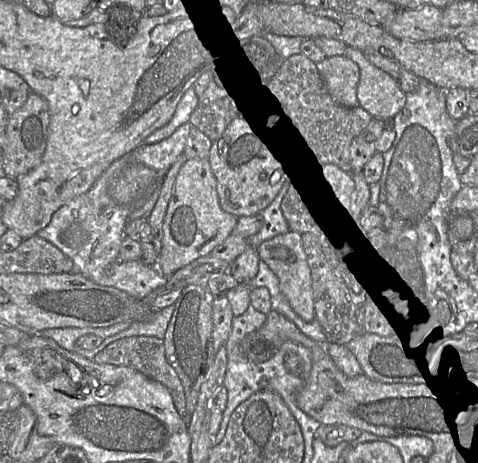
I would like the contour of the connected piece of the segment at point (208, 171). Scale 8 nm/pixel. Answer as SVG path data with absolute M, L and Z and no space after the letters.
M208 158L187 160L177 174L164 217L161 249L156 261L158 271L168 278L197 258L208 255L226 240L237 222L237 216L224 211L220 206L217 180Z

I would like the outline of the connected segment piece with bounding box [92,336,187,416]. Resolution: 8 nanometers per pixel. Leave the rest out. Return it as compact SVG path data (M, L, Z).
M131 336L122 338L109 344L92 360L99 364L112 364L130 367L161 383L169 390L177 412L181 416L187 414L184 389L176 371L166 360L163 339L152 336Z

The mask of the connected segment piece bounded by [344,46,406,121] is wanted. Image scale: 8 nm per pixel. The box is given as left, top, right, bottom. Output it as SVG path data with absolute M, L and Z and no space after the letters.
M347 46L344 56L355 62L360 69L360 78L357 88L359 105L373 118L388 121L402 110L406 102L406 94L399 84L388 73L372 64L365 54L357 48Z

